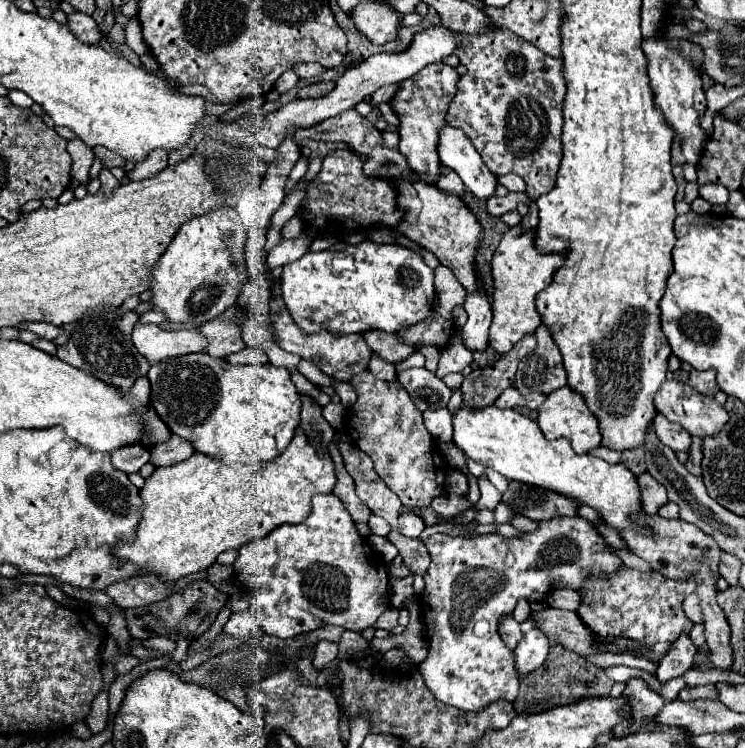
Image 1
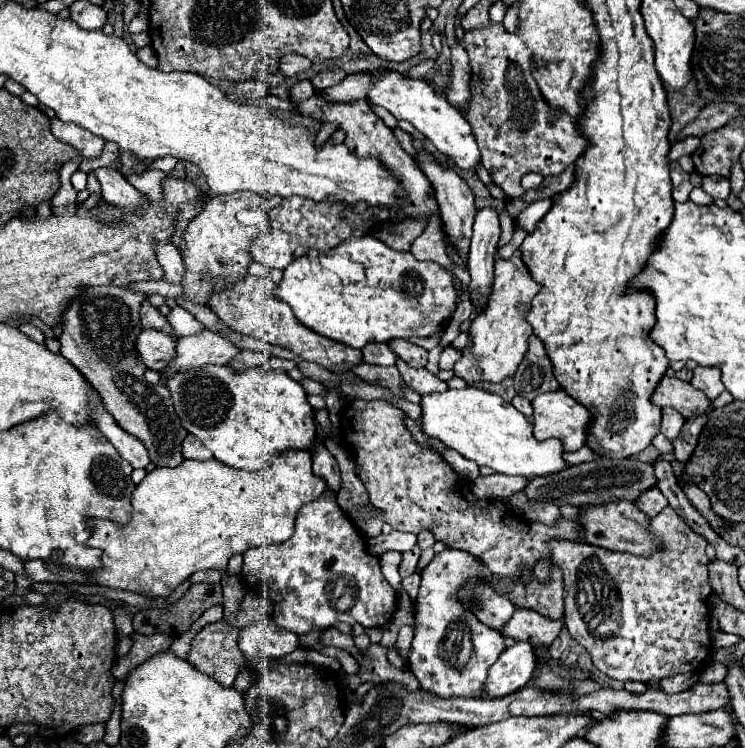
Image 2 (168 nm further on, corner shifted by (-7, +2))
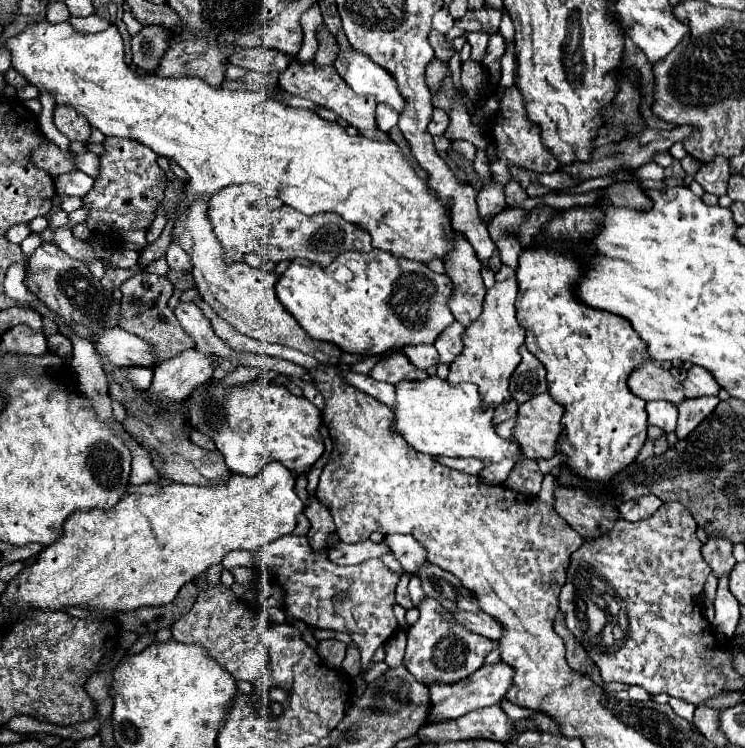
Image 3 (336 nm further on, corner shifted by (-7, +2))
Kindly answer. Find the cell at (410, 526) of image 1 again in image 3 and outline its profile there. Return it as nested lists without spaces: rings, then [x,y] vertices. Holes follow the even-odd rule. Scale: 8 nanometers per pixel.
[[[367,539],[361,543],[353,543],[353,545],[339,543],[339,547],[331,549],[329,559],[337,565],[357,565],[357,563],[363,563],[363,561],[373,559],[373,557],[383,557],[387,553],[391,553],[391,549],[385,541],[373,543],[371,539]]]

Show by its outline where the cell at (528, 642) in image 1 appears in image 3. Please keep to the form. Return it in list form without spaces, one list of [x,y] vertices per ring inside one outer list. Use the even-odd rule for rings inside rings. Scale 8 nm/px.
[[[501,661],[495,665],[483,665],[479,671],[475,671],[473,675],[469,675],[461,683],[453,683],[453,685],[435,683],[435,687],[429,685],[429,691],[431,691],[431,717],[429,717],[429,721],[457,719],[469,711],[499,705],[505,699],[511,683],[513,683],[513,669]]]

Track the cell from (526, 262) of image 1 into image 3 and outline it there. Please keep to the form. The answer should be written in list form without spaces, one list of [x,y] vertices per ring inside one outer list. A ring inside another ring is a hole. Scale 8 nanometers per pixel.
[[[503,265],[503,269],[495,275],[497,283],[485,293],[483,311],[475,323],[471,323],[461,335],[465,349],[461,355],[449,365],[447,381],[451,385],[459,385],[463,381],[475,383],[479,393],[483,395],[487,405],[499,405],[509,399],[509,379],[519,365],[519,347],[525,343],[525,329],[517,321],[515,301],[519,297],[519,285],[515,279],[515,269]]]

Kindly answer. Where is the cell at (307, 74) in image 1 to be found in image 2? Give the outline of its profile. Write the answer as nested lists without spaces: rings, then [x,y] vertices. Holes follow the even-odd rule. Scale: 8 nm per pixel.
[[[283,55],[279,59],[279,71],[287,77],[297,75],[301,71],[307,71],[309,67],[311,67],[311,61],[307,61],[305,57],[299,57],[299,55]]]

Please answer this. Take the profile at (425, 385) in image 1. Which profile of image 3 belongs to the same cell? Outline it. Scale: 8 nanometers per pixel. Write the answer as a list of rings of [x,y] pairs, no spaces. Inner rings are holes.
[[[395,351],[387,359],[377,363],[371,369],[369,377],[377,379],[377,381],[387,381],[387,383],[397,385],[401,381],[423,381],[429,375],[427,375],[427,371],[417,369],[401,351]]]

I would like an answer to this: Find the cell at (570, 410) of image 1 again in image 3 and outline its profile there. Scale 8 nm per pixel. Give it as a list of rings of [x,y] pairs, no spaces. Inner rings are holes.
[[[541,393],[519,405],[519,421],[513,429],[513,439],[521,445],[529,459],[549,459],[557,453],[563,407],[549,395]]]

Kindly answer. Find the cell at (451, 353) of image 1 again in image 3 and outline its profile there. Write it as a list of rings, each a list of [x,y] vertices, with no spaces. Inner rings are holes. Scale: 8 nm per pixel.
[[[455,321],[443,331],[443,335],[439,335],[439,339],[435,341],[435,349],[439,351],[439,365],[449,365],[463,351],[461,335],[464,331],[465,327]]]

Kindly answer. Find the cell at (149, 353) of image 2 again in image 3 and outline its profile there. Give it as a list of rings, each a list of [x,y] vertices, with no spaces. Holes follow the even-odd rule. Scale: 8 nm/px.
[[[119,327],[105,329],[103,335],[99,335],[99,351],[115,365],[121,367],[155,367],[157,355],[153,347],[139,339],[137,335],[131,335]]]

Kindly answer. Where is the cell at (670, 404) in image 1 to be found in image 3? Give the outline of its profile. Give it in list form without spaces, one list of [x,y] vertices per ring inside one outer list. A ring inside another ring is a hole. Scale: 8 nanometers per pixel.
[[[653,361],[633,371],[629,377],[629,389],[645,401],[671,401],[675,405],[685,401],[681,383]]]

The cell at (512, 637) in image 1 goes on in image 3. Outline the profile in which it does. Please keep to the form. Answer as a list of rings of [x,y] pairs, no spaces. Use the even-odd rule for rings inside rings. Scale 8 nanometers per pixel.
[[[425,563],[417,575],[423,581],[423,591],[427,597],[439,599],[439,603],[447,611],[469,611],[469,613],[479,613],[479,605],[475,595],[455,579],[449,571],[443,571],[441,567],[433,563]]]

